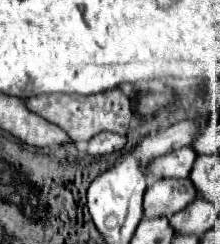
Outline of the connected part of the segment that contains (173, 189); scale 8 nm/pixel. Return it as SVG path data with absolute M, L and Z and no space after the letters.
M189 178L185 180L161 180L147 188L143 200L143 212L147 218L169 218L181 212L197 198L197 190Z

